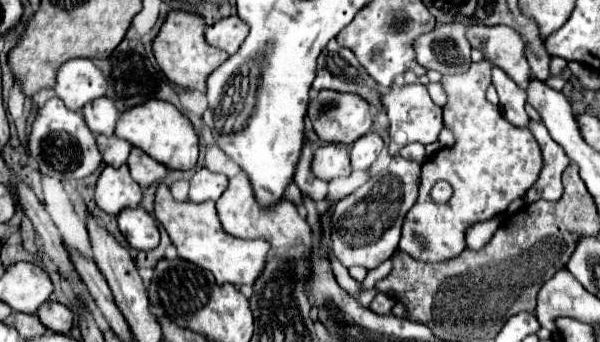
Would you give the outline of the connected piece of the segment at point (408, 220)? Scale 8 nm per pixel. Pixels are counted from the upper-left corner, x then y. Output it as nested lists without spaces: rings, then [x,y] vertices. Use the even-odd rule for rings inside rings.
[[[489,61],[473,63],[471,69],[463,75],[443,75],[443,79],[441,79],[441,87],[447,95],[447,103],[443,107],[443,121],[445,121],[445,127],[453,133],[455,143],[451,147],[439,149],[429,161],[423,163],[419,199],[405,217],[401,243],[399,243],[401,251],[409,253],[411,257],[415,257],[419,261],[439,263],[439,261],[447,261],[447,259],[453,259],[455,255],[459,255],[465,249],[465,231],[479,221],[487,221],[487,219],[493,219],[499,213],[503,213],[513,199],[523,197],[527,193],[527,189],[537,181],[537,177],[543,169],[541,149],[539,149],[535,137],[531,135],[531,131],[511,125],[501,115],[499,106],[491,105],[485,99],[485,91],[489,85],[491,85],[491,63]],[[439,179],[445,179],[453,187],[451,199],[443,205],[437,205],[431,199],[431,187]]]

